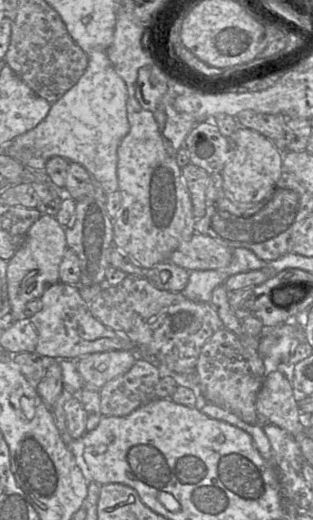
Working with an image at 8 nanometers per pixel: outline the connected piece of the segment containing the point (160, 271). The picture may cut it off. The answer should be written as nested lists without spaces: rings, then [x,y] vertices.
[[[166,261],[144,271],[144,277],[158,290],[181,292],[186,287],[190,271]]]

